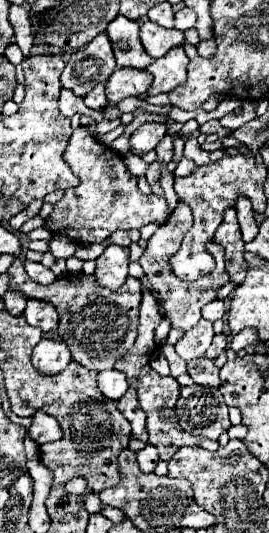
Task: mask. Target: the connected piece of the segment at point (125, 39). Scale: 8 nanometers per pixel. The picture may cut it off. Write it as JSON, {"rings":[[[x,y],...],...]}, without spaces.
{"rings":[[[116,16],[116,20],[112,20],[112,24],[108,24],[108,38],[112,42],[114,48],[114,56],[120,68],[136,68],[136,70],[144,70],[146,66],[150,66],[154,62],[154,58],[150,58],[144,50],[144,46],[140,44],[140,26],[134,20],[128,20],[124,16]]]}

